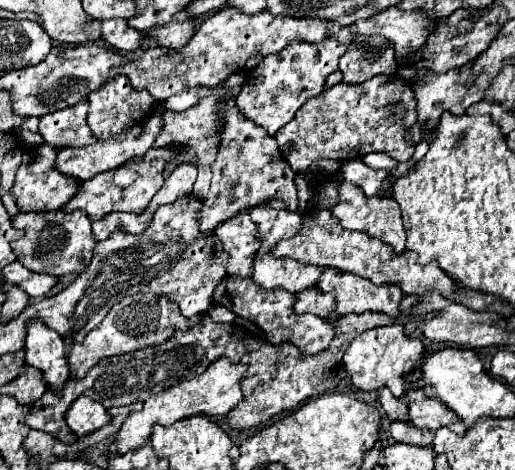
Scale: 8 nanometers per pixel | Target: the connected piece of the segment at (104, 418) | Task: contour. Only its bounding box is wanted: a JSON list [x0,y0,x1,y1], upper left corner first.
[66,395,112,437]

